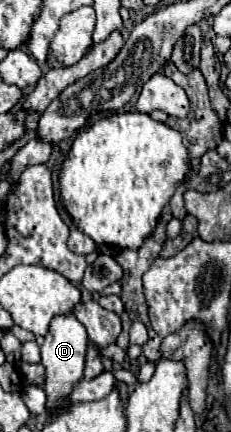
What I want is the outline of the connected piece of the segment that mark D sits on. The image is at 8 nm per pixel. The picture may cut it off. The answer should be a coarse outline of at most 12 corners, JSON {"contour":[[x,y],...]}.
{"contour":[[55,315],[41,345],[47,409],[69,405],[83,377],[87,331]]}

